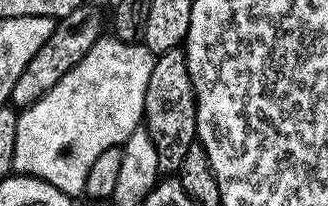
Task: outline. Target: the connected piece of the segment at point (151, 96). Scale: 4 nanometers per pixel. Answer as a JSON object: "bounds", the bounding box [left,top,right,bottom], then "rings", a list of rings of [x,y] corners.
{"bounds":[143,47,197,174],"rings":[[[184,47],[160,53],[153,61],[151,78],[147,78],[143,127],[151,134],[155,155],[162,174],[176,174],[187,150],[197,139],[197,103],[187,74]]]}

